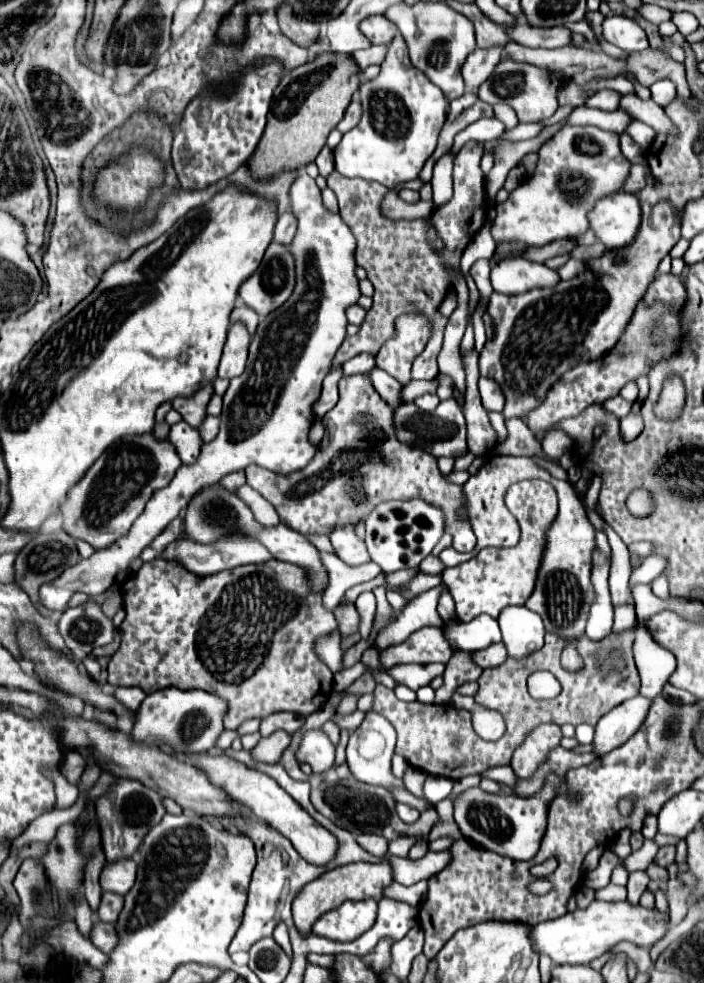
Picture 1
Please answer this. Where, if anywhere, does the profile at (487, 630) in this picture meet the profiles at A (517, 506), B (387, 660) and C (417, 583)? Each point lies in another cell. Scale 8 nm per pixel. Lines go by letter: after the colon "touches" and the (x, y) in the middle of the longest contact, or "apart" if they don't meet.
A: touches (479, 615)
B: touches (446, 638)
C: apart

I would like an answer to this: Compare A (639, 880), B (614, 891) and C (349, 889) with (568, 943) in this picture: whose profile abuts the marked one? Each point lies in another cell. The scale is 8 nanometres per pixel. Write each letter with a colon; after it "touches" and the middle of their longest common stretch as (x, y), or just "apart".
A: touches (632, 903)
B: touches (610, 901)
C: apart

